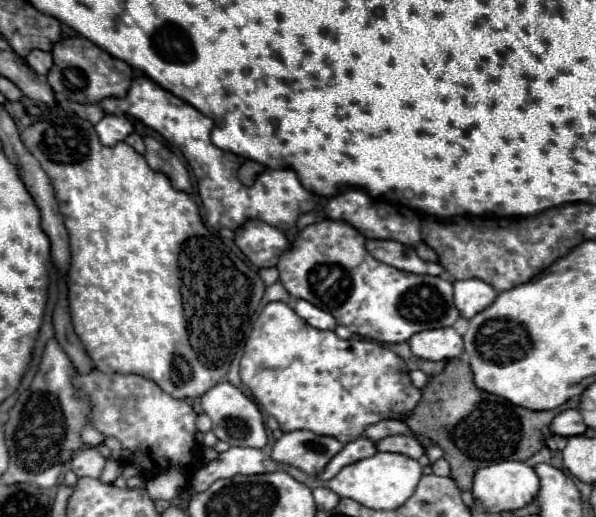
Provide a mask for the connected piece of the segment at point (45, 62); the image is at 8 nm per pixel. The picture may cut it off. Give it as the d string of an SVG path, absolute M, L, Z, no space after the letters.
M33 50L27 58L27 64L37 72L37 74L47 74L49 68L53 66L53 58L49 52L43 52L43 50Z

